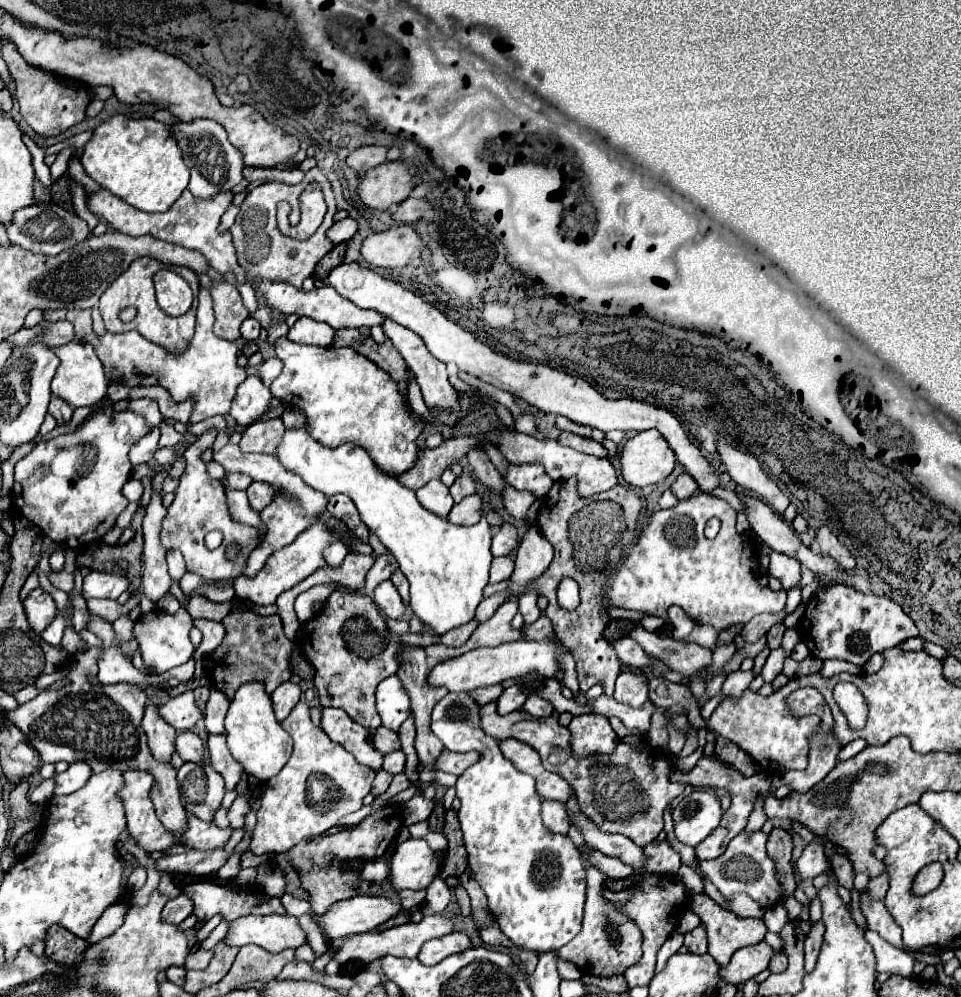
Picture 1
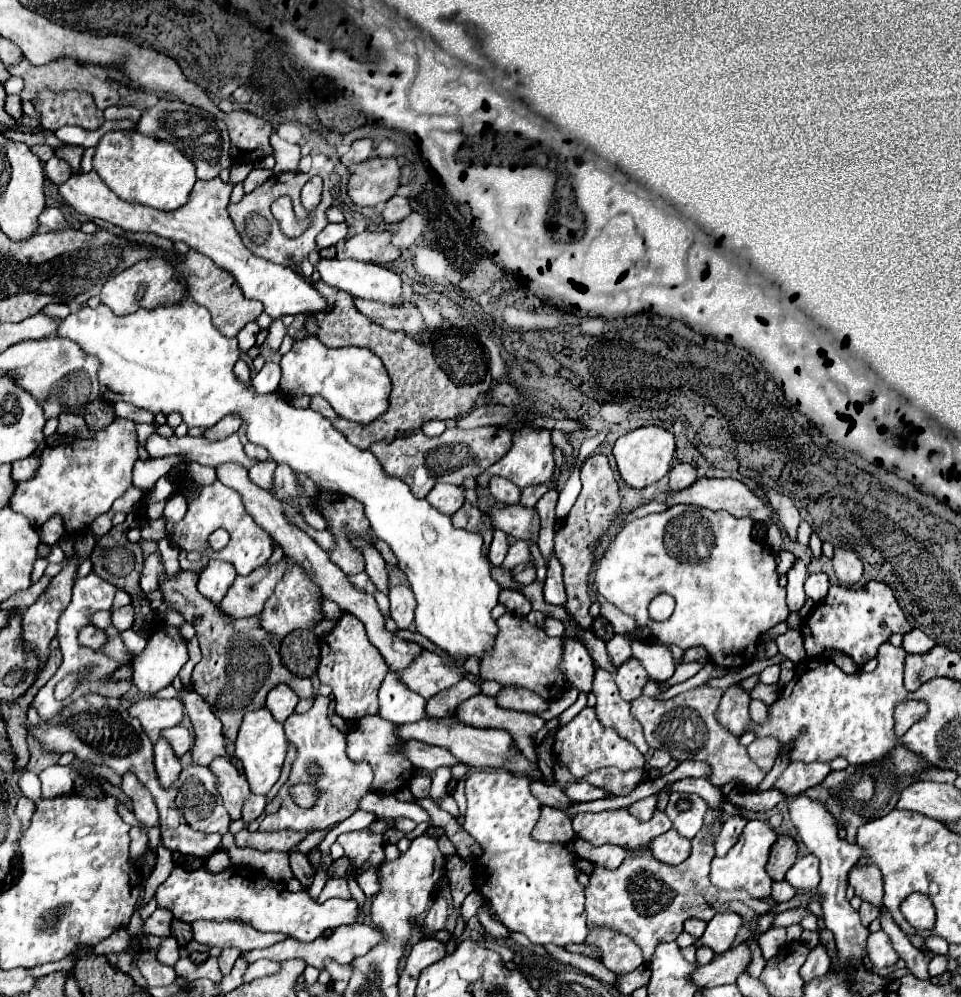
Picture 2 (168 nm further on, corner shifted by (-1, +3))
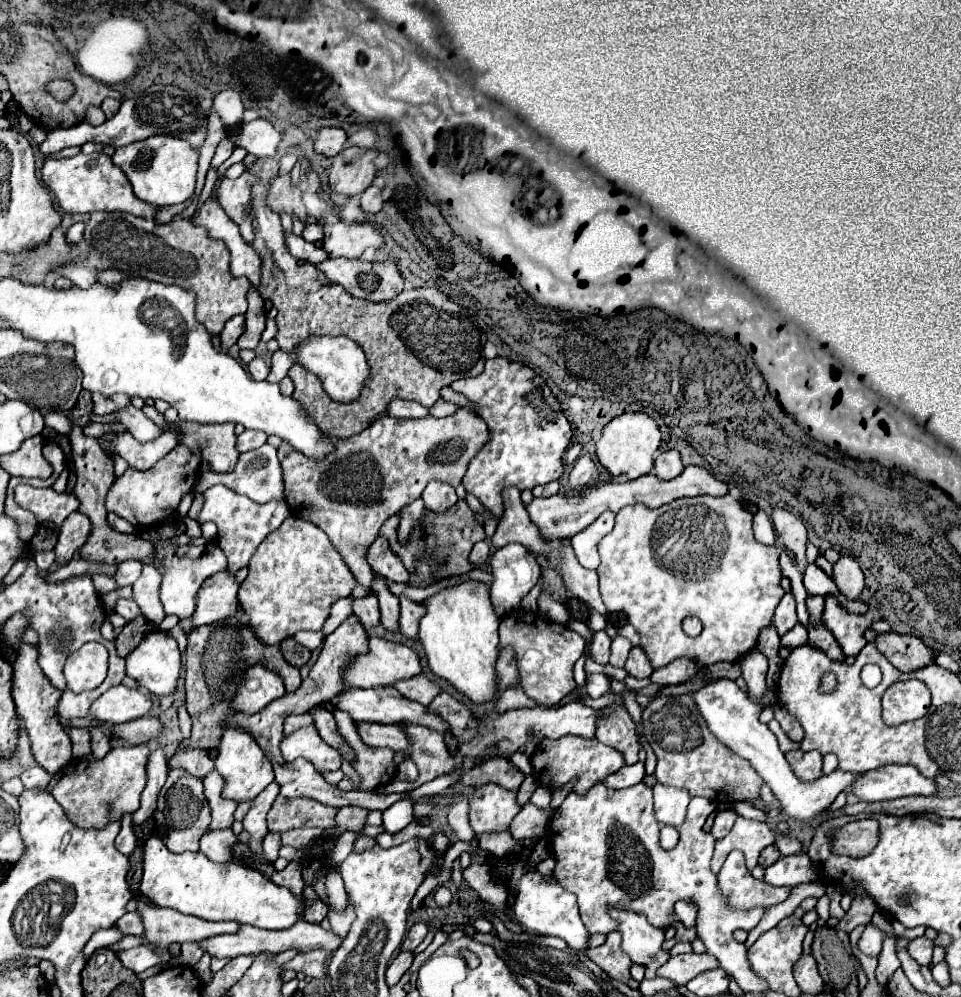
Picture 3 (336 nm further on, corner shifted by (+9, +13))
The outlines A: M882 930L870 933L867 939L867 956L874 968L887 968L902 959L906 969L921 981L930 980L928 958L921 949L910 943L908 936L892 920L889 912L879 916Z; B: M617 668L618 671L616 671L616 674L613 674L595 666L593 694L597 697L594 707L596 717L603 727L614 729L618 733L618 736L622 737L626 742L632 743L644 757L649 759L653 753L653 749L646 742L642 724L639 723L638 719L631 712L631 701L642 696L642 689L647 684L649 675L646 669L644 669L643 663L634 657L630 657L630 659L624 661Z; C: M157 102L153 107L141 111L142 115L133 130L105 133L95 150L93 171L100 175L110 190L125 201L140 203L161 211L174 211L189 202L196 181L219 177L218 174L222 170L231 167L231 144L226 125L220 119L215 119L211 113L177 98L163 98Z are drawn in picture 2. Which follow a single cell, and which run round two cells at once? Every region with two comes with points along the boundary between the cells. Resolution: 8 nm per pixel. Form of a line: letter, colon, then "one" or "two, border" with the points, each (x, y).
A: two, border (883, 929), (891, 944), (899, 958)
B: two, border (613, 674), (612, 678), (619, 694), (630, 702)
C: two, border (132, 130), (171, 142), (193, 164), (198, 179)

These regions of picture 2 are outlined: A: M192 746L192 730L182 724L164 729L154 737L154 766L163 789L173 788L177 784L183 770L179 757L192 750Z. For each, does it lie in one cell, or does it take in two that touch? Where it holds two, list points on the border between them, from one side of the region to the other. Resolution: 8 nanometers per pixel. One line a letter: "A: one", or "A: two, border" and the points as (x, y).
A: two, border (158, 735), (168, 743), (169, 747), (178, 757)

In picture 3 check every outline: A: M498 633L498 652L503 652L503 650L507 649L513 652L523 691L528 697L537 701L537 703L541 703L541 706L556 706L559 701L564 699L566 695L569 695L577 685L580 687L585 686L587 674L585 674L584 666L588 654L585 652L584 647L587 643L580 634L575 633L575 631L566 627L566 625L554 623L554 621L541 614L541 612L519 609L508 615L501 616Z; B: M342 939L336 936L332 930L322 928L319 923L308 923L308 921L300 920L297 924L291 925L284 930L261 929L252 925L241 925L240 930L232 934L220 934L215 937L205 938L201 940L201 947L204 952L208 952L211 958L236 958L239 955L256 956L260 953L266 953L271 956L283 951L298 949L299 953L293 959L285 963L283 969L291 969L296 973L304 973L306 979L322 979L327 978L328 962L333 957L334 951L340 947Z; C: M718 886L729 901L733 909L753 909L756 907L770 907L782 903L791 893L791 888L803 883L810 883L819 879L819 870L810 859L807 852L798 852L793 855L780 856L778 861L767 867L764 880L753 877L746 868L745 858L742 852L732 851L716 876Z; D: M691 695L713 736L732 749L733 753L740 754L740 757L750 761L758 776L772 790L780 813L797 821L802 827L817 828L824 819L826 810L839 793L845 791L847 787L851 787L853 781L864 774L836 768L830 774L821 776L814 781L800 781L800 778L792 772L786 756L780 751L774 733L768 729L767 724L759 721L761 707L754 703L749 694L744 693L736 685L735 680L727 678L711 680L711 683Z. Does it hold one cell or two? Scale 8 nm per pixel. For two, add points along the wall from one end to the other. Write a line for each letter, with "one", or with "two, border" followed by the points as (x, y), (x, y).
A: two, border (584, 651), (572, 667), (573, 679), (577, 684)
B: two, border (299, 953), (314, 948), (323, 948), (332, 954)
C: two, border (762, 880), (770, 884), (791, 887)
D: one

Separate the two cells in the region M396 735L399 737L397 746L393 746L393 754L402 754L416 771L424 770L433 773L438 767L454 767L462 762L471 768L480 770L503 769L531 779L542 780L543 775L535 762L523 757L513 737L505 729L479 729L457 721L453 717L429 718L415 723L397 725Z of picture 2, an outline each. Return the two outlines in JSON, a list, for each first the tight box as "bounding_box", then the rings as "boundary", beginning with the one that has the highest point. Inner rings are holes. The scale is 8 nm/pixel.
[{"bounding_box":[396,716,543,780],"boundary":[[[425,716],[415,723],[397,725],[396,735],[398,735],[399,740],[415,739],[415,741],[447,749],[457,761],[465,763],[471,768],[510,770],[510,772],[531,779],[542,780],[543,777],[535,762],[522,756],[515,741],[513,741],[513,737],[505,729],[479,729],[457,721],[453,717],[429,718]]]},{"bounding_box":[392,739,457,773],"boundary":[[[415,739],[399,740],[392,748],[393,754],[402,754],[416,771],[424,770],[433,773],[438,767],[454,767],[457,761],[447,749],[434,746]]]}]

